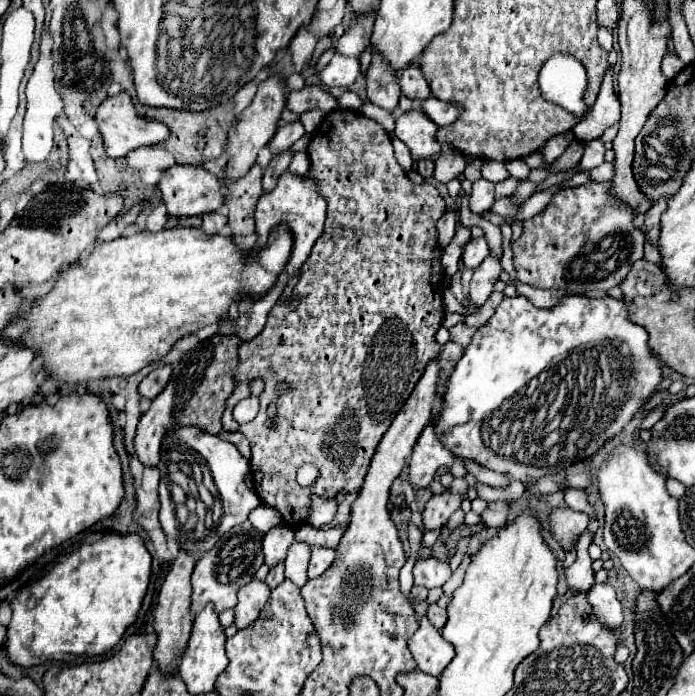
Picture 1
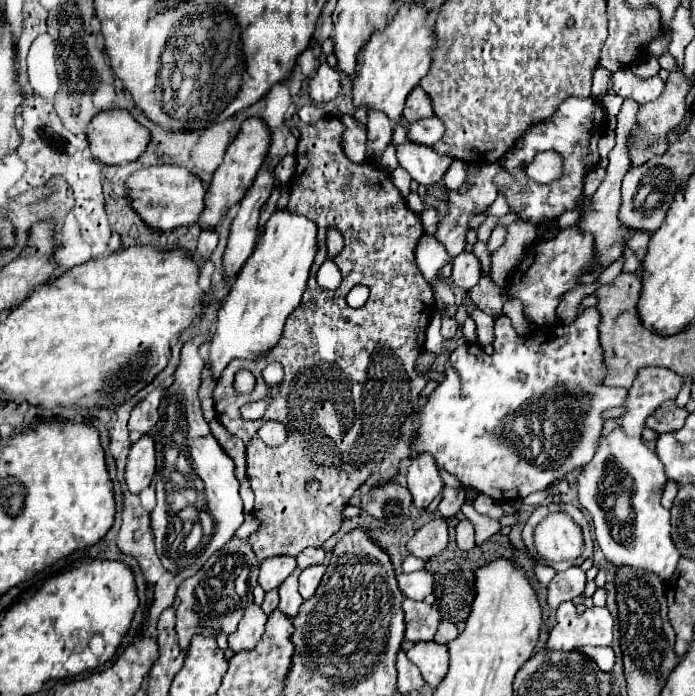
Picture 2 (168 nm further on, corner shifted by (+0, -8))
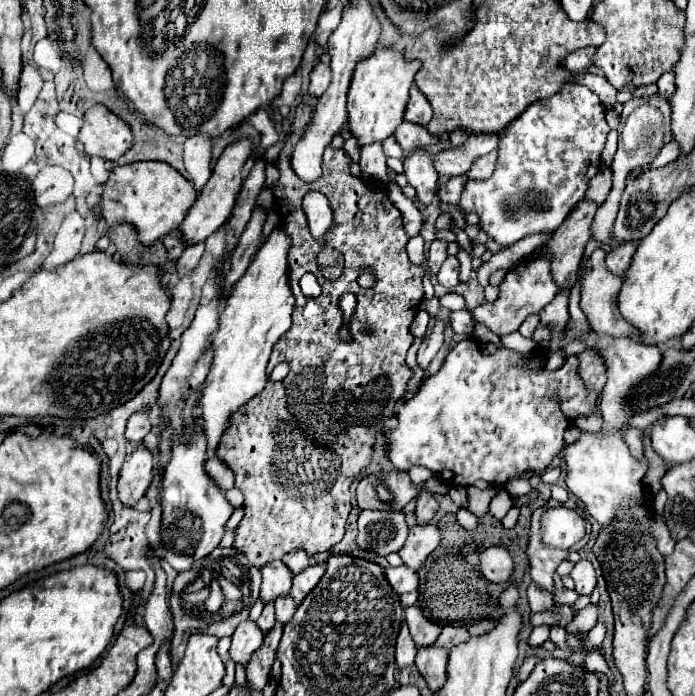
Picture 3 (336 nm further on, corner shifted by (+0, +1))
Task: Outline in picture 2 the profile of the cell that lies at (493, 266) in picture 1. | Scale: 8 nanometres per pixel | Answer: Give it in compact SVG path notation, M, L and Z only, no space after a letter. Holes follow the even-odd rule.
M442 312L442 336L444 336L444 340L452 340L456 330L458 330L456 320L454 318L446 318L446 314Z

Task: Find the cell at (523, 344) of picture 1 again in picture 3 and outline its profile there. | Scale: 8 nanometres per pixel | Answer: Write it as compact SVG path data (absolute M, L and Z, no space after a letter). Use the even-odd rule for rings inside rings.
M464 339L464 341L456 343L456 347L450 349L450 353L446 355L446 359L444 359L440 371L434 373L432 377L428 377L428 379L422 383L422 387L418 389L418 393L416 393L410 401L406 401L406 405L398 411L398 415L396 415L396 417L398 417L398 427L396 427L394 431L390 431L390 435L388 435L388 457L390 457L390 461L394 463L394 467L396 467L396 469L402 469L402 471L408 471L408 469L414 467L414 465L424 465L424 467L428 467L430 471L434 471L434 473L436 473L446 485L450 485L450 487L456 487L456 485L470 487L470 485L474 485L474 481L478 481L478 479L484 479L484 481L488 481L488 483L494 485L494 487L504 487L504 485L506 485L510 479L514 479L516 475L524 475L524 473L536 473L536 475L540 475L540 473L546 471L546 467L550 467L550 465L554 463L554 459L558 457L558 453L566 447L566 443L564 443L564 431L566 431L578 417L590 415L590 413L594 411L594 407L596 407L598 393L590 393L590 391L586 389L584 381L578 377L578 365L580 365L578 355L568 355L566 361L564 361L564 365L562 365L560 369L550 371L550 369L546 369L546 359L544 359L542 355L536 355L536 351L530 353L530 355L526 355L526 353L518 353L518 351L514 351L514 349L502 347L502 349L498 349L494 355L482 355L480 346L475 339ZM534 359L540 359L542 365L538 365L538 367L532 369L530 363L532 363Z

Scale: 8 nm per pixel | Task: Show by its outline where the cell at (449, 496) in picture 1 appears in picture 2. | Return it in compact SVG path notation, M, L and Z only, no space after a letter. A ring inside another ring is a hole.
M442 518L426 522L416 534L408 540L408 552L422 560L430 560L440 554L448 544L448 526Z

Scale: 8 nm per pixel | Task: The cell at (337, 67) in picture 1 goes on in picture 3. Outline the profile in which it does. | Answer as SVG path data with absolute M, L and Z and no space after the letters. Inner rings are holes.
M322 61L316 63L312 73L310 73L310 89L308 89L308 93L320 97L326 91L326 87L330 85L330 81L332 81L330 67L326 63L322 63Z

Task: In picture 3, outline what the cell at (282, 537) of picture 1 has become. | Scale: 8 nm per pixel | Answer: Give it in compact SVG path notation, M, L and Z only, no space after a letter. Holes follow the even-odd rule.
M270 561L270 565L264 565L262 569L262 587L260 587L260 595L264 599L264 603L286 595L292 587L292 573L290 569L286 569L284 561Z

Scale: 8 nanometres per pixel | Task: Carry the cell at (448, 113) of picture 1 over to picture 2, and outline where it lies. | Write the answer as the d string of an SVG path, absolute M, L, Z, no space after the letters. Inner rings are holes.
M436 116L408 126L408 142L422 146L432 146L434 142L438 142L438 138L442 138L442 134L444 134L444 126Z

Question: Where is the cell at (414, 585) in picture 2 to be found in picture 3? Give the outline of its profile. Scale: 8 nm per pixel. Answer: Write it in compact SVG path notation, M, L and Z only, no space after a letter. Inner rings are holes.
M406 565L400 567L390 567L386 569L386 579L394 587L396 593L410 593L418 589L418 571L406 569Z

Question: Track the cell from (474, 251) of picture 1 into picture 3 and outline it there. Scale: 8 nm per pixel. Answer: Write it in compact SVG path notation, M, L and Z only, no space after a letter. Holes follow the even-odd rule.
M448 257L444 263L442 263L442 267L440 267L440 271L438 271L438 281L444 285L444 287L448 287L448 289L452 289L452 287L456 287L458 285L458 273L460 273L460 263L458 263L458 259L456 257Z

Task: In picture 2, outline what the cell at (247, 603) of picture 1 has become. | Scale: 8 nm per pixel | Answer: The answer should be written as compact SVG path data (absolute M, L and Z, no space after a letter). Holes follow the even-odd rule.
M252 604L250 608L246 608L244 618L238 624L238 630L234 634L228 636L228 644L232 652L242 652L242 650L252 650L262 634L264 634L264 624L266 624L268 616L262 612L260 606Z

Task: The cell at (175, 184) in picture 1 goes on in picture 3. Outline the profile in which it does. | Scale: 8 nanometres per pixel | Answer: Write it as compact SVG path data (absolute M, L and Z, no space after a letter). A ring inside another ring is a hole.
M144 161L116 167L112 171L112 177L104 185L100 213L108 221L108 225L130 221L138 229L138 239L144 245L152 245L170 231L176 231L184 221L188 209L198 197L196 189L192 187L194 185L188 179L184 179L174 167L162 161Z

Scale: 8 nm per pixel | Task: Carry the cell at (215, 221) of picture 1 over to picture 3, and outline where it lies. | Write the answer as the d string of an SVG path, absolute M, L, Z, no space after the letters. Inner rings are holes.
M194 243L194 247L188 247L178 259L178 273L180 275L190 273L198 265L202 253L204 253L204 243Z

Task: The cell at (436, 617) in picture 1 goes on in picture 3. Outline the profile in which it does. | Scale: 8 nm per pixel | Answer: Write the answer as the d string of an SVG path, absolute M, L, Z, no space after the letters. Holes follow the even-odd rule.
M444 625L444 627L442 627L442 633L440 633L438 641L436 641L436 645L442 645L442 647L450 649L450 647L466 641L468 637L470 637L470 635L468 635L466 627L462 627L462 625Z

